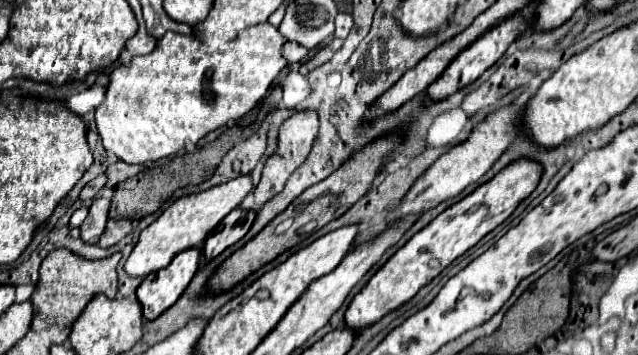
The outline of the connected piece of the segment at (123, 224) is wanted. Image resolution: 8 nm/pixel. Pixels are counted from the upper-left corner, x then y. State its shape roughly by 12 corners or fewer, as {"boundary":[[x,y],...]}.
{"boundary":[[108,219],[98,241],[112,247],[132,231],[128,219]]}

